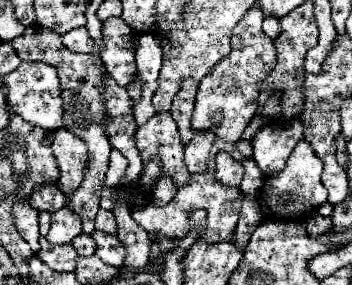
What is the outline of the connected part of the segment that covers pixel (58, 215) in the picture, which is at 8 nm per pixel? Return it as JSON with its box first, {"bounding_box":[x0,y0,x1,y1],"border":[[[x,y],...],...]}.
{"bounding_box":[46,207,82,243],"border":[[[66,207],[52,213],[52,227],[46,235],[50,243],[70,243],[76,235],[82,233],[82,223],[76,213],[68,211]]]}

